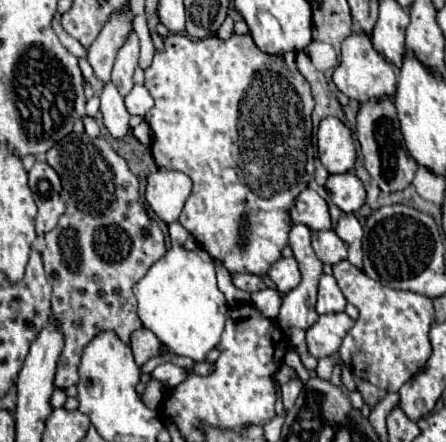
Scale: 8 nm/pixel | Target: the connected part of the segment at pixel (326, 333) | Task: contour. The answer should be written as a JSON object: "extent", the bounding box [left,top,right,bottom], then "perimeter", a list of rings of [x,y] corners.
{"extent":[307,313,353,357],"perimeter":[[[345,313],[319,315],[319,319],[307,329],[307,347],[313,357],[335,355],[343,337],[353,327],[353,319]]]}

